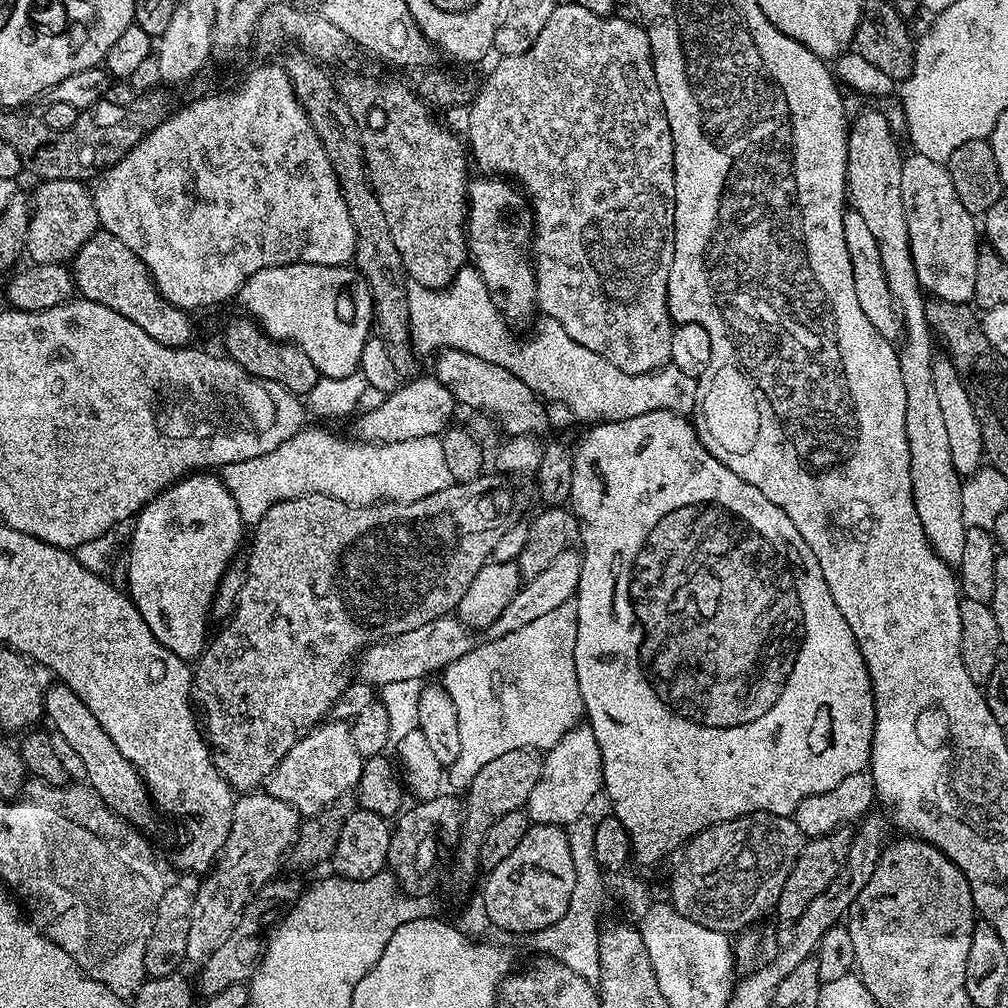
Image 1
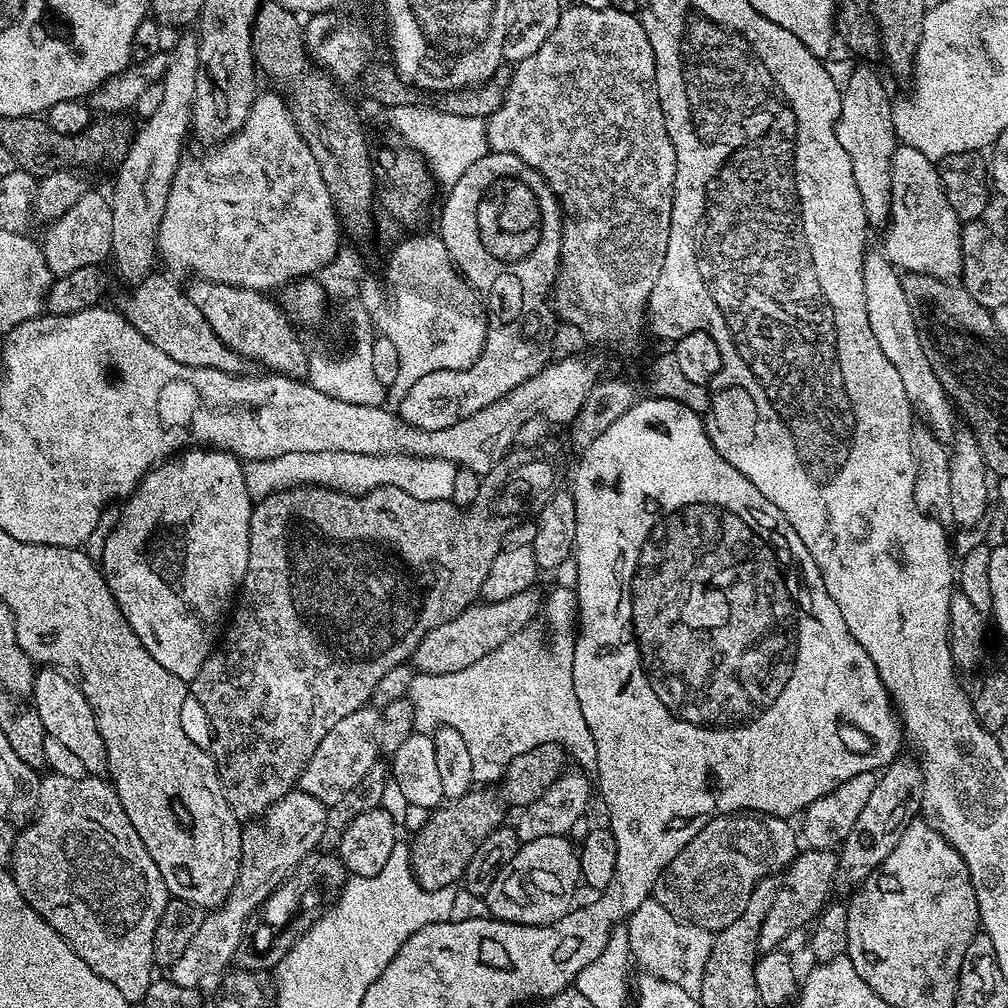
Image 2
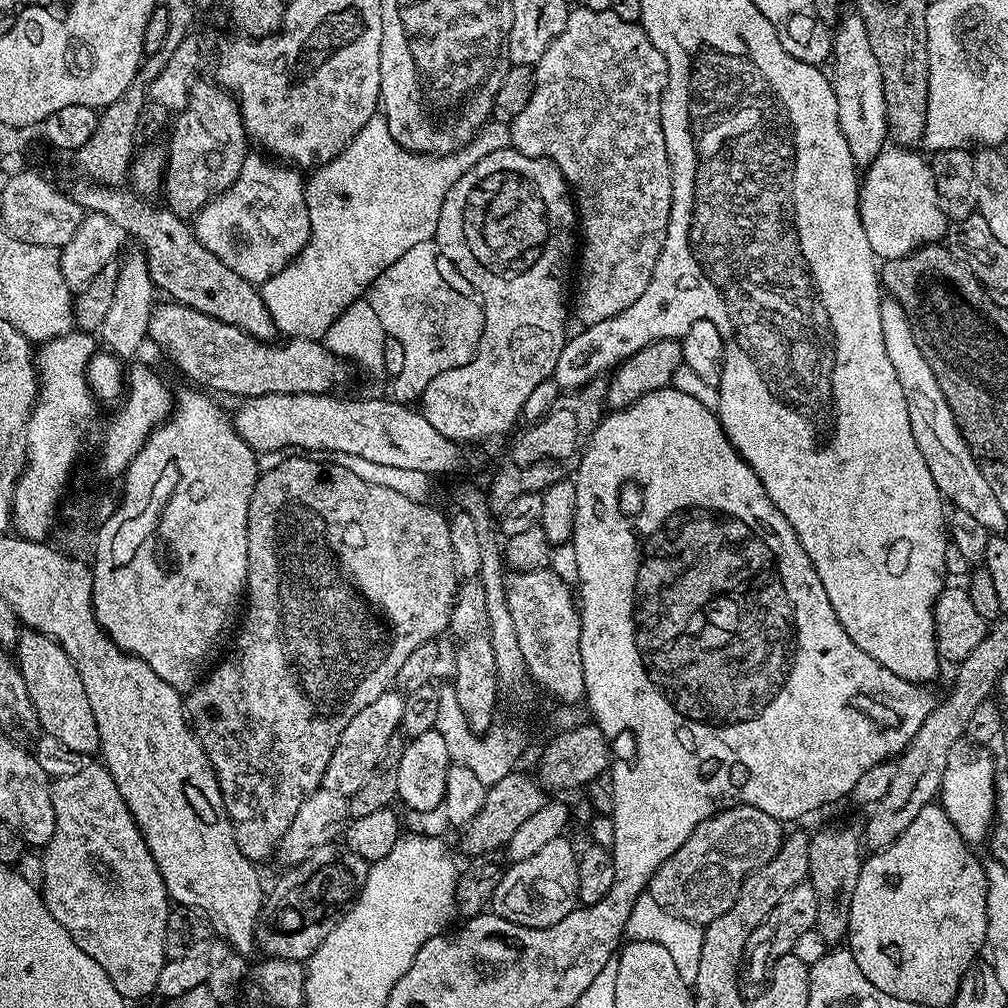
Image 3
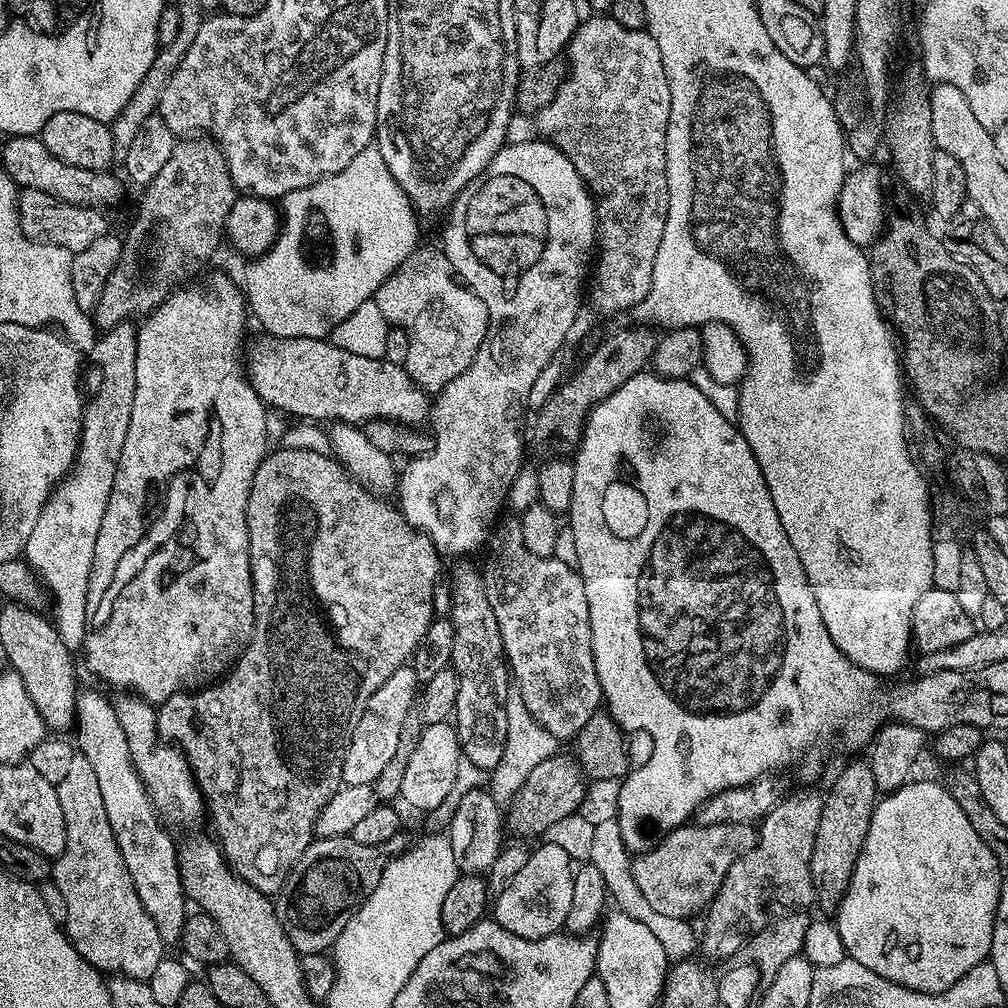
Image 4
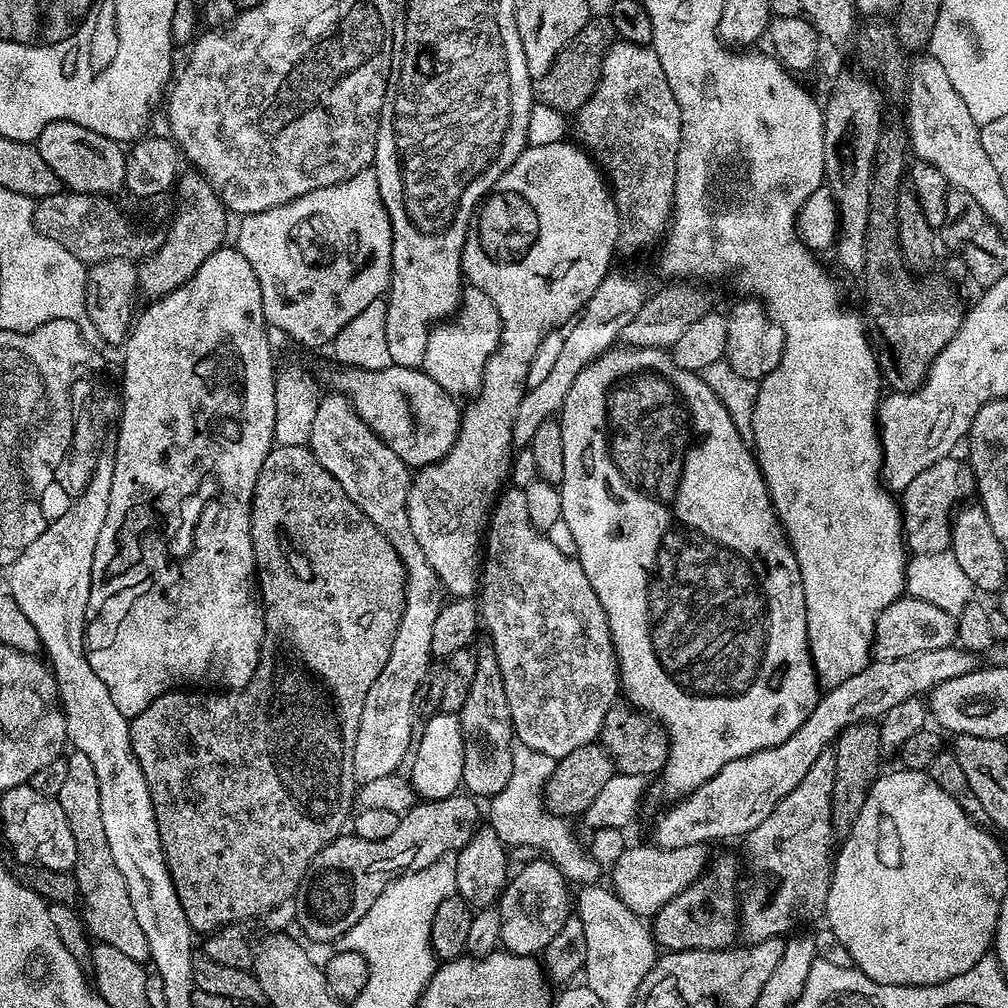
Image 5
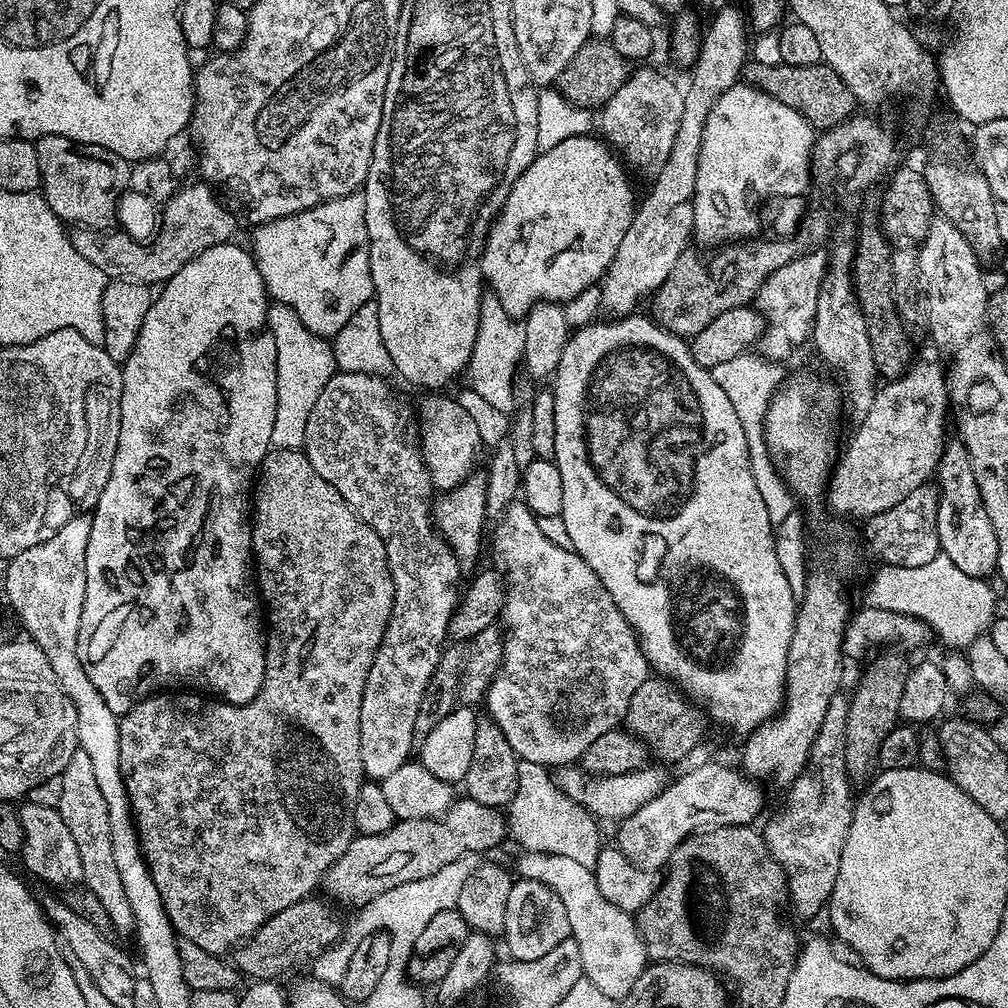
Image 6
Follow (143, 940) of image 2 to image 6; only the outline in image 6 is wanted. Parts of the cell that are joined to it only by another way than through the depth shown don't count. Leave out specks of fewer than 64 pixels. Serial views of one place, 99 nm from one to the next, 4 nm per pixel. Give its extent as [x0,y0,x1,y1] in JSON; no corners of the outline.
[58,747,135,933]

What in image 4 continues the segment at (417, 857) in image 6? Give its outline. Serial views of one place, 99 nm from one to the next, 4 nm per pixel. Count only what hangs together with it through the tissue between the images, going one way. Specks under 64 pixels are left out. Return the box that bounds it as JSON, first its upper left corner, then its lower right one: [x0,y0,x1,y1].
[278,835,386,953]

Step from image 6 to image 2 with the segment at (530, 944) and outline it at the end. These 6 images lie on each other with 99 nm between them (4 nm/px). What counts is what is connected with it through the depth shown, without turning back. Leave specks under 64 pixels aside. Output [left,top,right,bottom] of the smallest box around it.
[486,835,581,924]

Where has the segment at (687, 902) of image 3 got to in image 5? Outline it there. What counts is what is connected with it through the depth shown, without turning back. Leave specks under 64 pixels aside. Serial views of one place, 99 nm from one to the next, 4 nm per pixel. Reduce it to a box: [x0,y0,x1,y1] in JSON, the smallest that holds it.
[610,843,710,918]

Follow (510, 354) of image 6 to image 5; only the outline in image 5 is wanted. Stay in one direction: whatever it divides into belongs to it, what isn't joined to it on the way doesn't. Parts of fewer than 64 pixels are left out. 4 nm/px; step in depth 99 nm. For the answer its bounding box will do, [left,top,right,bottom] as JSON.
[422,287,500,398]

